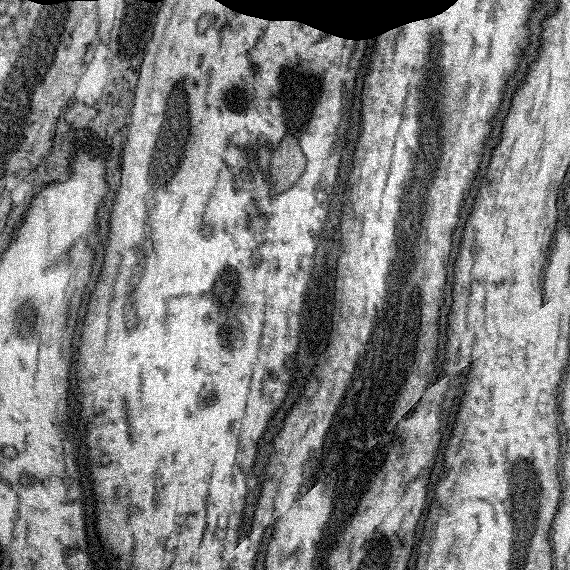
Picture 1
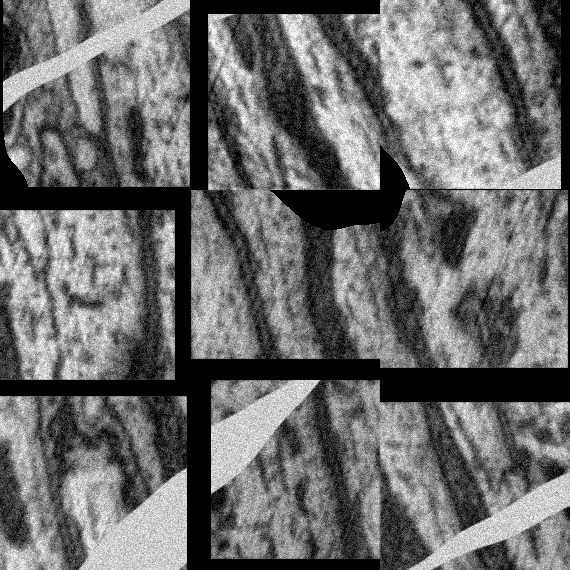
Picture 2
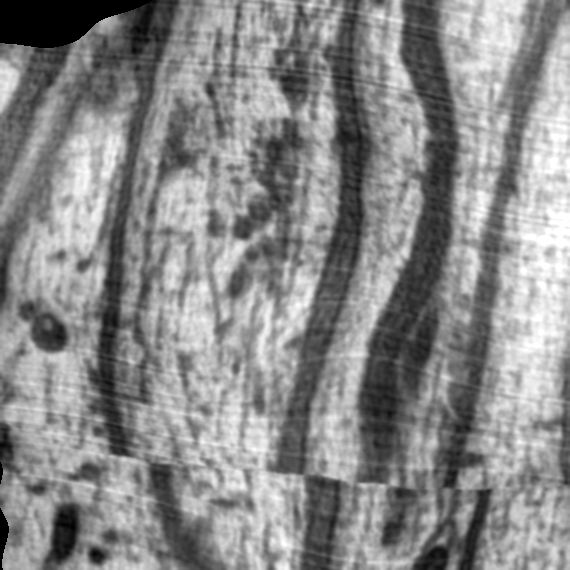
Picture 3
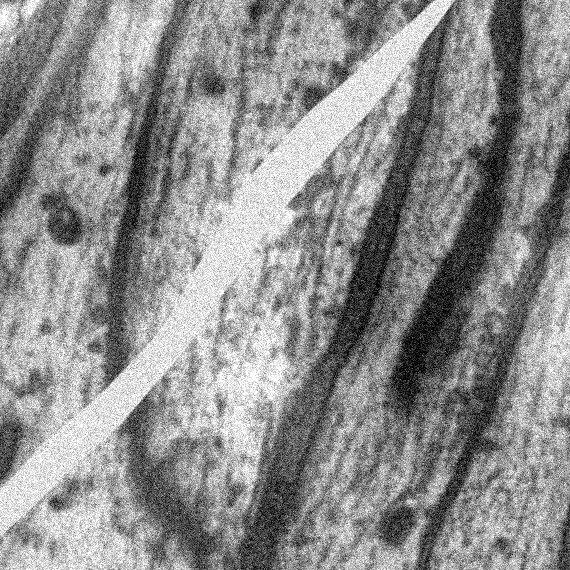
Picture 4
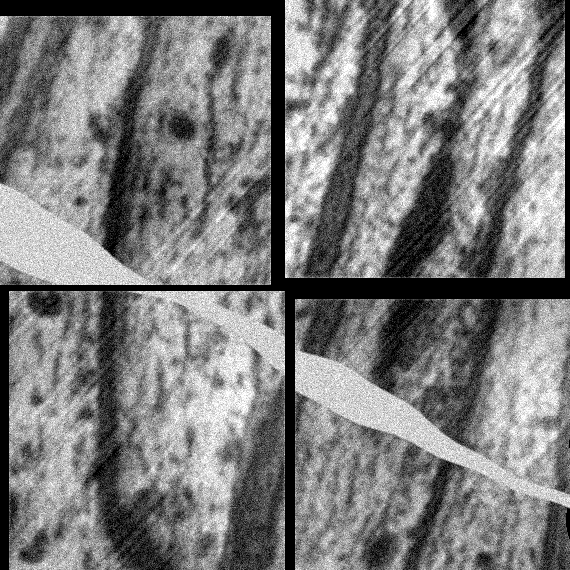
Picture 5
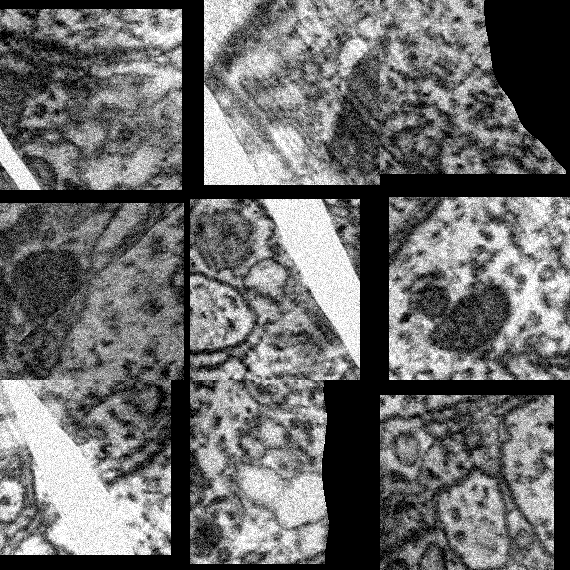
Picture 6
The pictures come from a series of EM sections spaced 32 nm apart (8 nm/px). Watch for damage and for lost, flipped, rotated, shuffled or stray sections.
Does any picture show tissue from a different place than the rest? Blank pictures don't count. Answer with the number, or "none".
6

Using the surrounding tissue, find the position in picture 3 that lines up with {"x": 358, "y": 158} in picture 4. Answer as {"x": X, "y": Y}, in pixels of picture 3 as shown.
{"x": 301, "y": 180}

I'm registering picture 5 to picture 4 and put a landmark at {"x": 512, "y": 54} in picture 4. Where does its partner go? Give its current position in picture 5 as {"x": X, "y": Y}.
{"x": 467, "y": 20}

